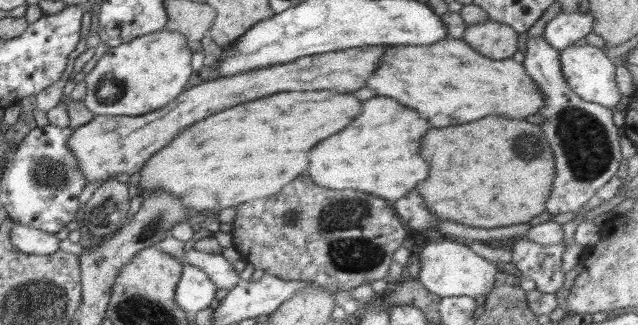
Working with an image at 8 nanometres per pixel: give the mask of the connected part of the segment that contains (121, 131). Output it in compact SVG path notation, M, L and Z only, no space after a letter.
M365 45L345 50L313 54L283 64L271 64L248 70L234 76L223 76L211 81L189 85L177 98L147 114L132 116L94 115L91 122L78 126L67 139L67 148L77 158L79 170L86 182L107 180L115 174L135 174L156 153L167 146L181 130L207 118L209 114L231 108L233 104L249 102L265 94L287 90L339 90L353 92L365 86L367 79L377 70L388 45Z

